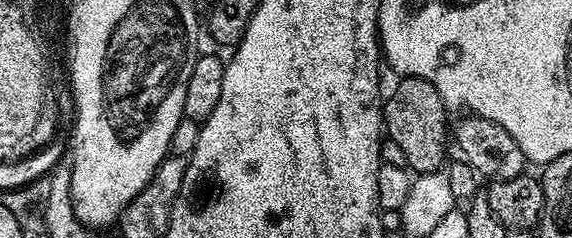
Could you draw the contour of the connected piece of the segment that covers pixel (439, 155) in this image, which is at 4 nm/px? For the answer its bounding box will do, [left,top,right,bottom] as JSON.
[382,77,448,175]

